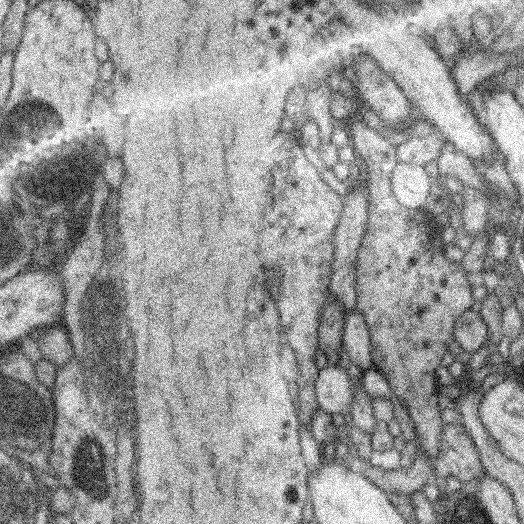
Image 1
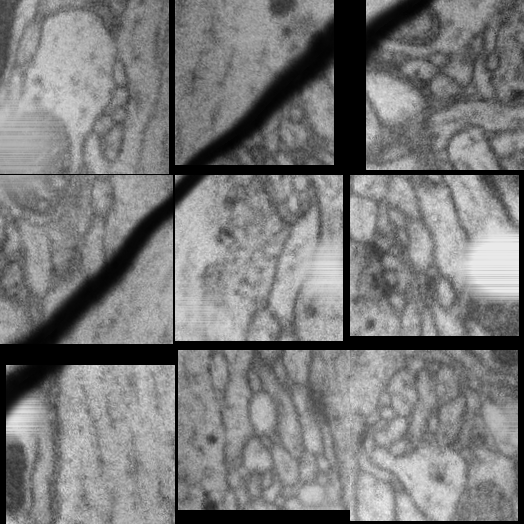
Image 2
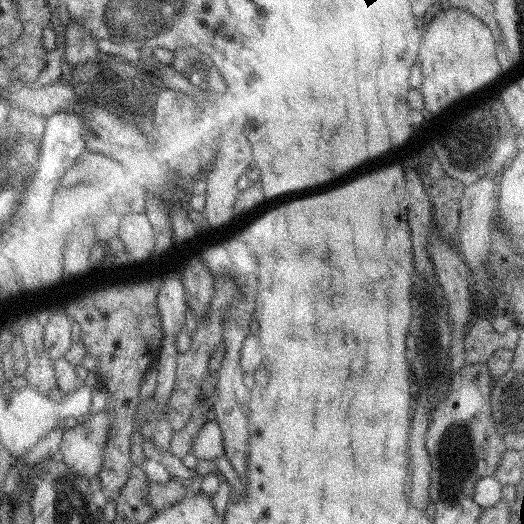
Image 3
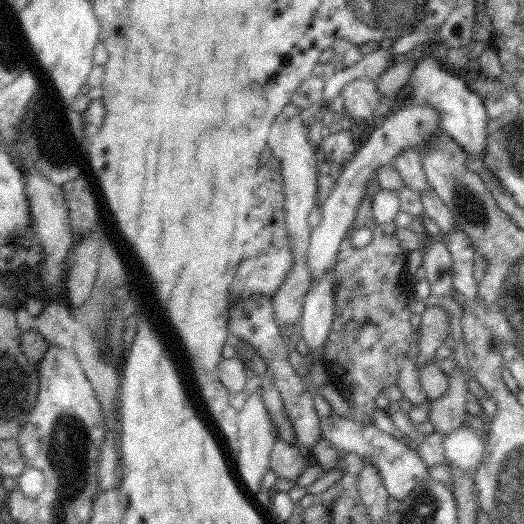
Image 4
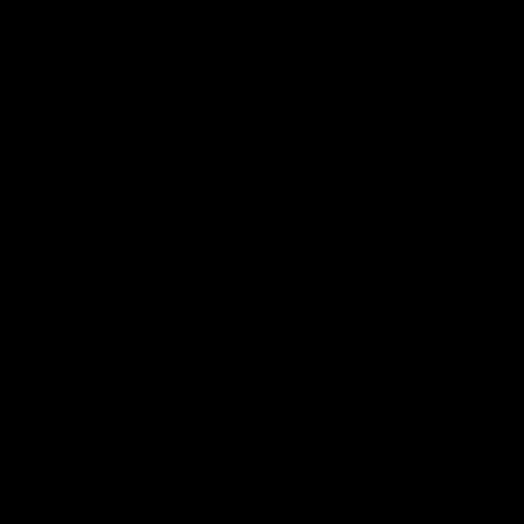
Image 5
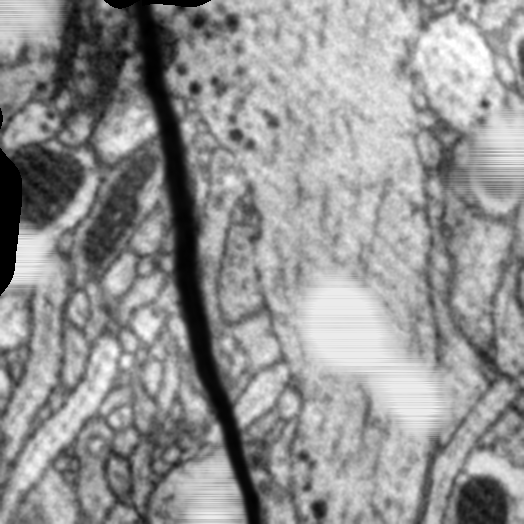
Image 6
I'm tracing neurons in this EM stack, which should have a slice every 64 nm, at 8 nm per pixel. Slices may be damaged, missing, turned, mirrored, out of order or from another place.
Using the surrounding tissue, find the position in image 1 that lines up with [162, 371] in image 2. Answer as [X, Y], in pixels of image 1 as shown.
[227, 344]

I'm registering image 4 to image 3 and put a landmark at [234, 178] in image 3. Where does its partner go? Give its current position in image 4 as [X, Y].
[287, 157]

